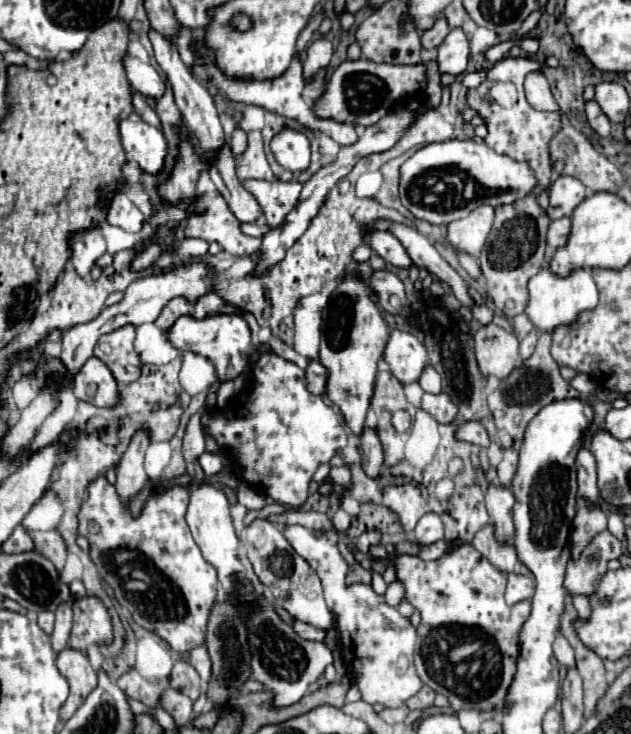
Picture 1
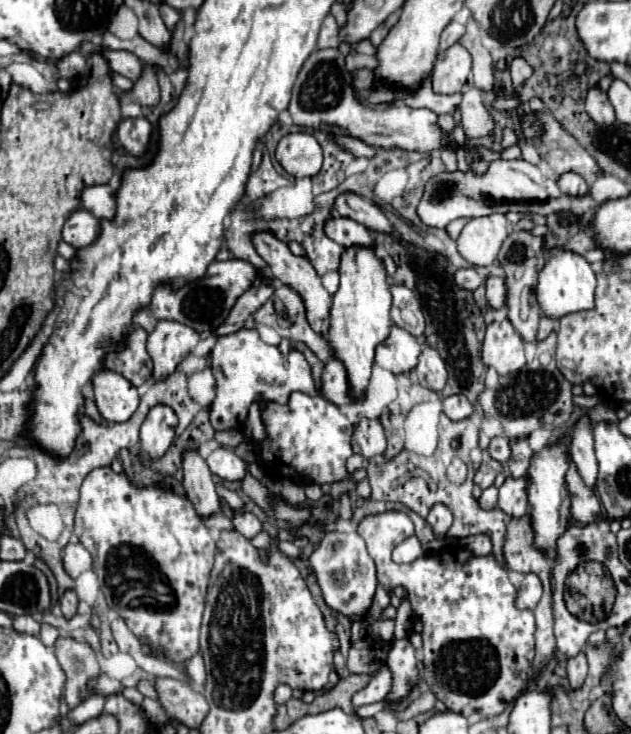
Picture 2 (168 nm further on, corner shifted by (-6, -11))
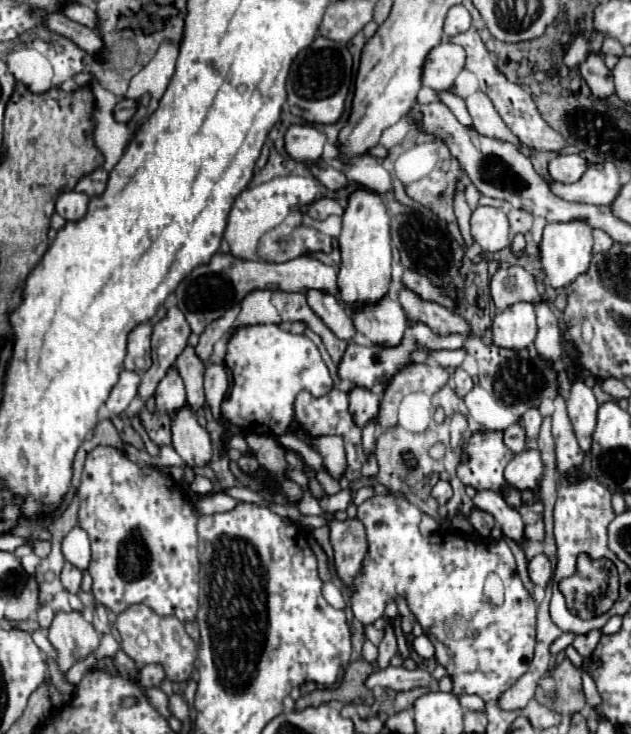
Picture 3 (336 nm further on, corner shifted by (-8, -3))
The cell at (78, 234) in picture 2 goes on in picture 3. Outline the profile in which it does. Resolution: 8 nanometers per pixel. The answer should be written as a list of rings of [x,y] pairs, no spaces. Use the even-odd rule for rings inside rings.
[[[67,191],[61,193],[55,201],[55,211],[65,219],[65,221],[77,221],[85,215],[89,203],[87,193],[77,193],[77,191]]]

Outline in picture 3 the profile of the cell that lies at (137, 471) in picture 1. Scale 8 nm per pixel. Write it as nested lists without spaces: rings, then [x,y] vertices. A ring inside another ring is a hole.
[[[169,367],[165,377],[161,379],[155,393],[155,401],[157,401],[157,411],[163,409],[167,413],[173,413],[185,405],[185,385],[175,367]]]

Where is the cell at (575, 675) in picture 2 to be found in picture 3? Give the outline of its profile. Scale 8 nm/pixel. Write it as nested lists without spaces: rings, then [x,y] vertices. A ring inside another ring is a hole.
[[[595,629],[595,631],[589,631],[589,633],[585,633],[585,635],[577,635],[575,637],[575,641],[573,641],[573,647],[577,649],[577,653],[579,655],[591,655],[591,651],[597,647],[597,643],[599,643],[599,637],[601,637],[603,633],[601,633],[601,629]]]

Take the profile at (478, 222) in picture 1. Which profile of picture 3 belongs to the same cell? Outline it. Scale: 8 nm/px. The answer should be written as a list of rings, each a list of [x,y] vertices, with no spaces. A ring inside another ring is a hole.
[[[477,207],[471,215],[471,235],[475,243],[487,251],[495,253],[509,247],[509,221],[507,215],[497,207]]]

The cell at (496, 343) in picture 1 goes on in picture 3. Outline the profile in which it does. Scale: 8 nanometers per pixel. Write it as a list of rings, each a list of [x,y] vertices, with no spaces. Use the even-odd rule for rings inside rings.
[[[515,303],[493,319],[493,343],[507,349],[525,349],[537,335],[535,305]]]

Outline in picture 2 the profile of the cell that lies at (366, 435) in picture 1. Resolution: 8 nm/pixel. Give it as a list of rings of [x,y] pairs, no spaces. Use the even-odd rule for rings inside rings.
[[[361,419],[361,423],[353,431],[353,453],[363,455],[365,459],[385,455],[387,439],[379,421]]]

